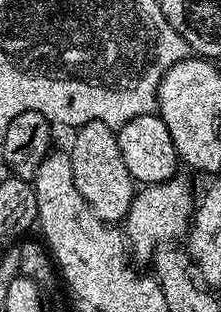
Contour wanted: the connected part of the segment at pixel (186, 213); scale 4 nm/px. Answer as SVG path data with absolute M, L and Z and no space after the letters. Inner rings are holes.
M182 176L154 186L144 186L132 199L130 212L124 221L125 238L135 259L148 261L155 257L160 246L179 241L189 229L194 214L192 190Z

